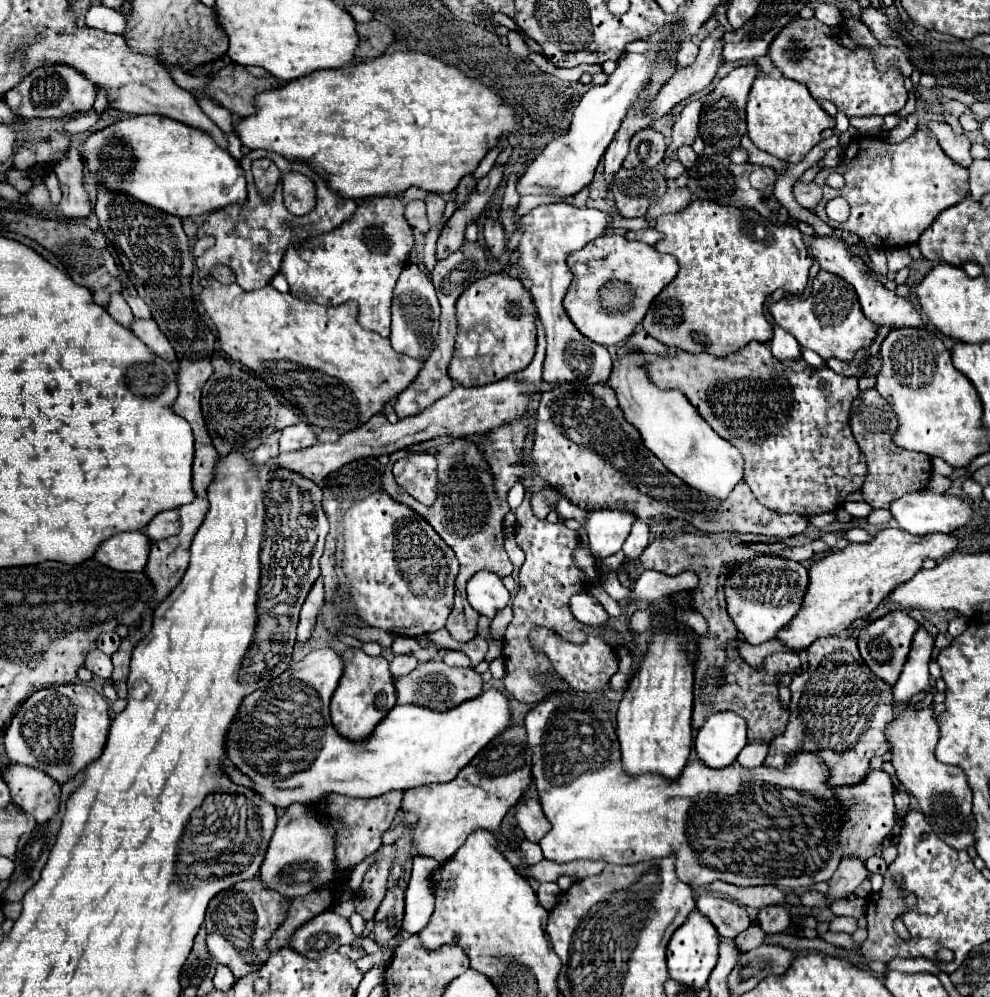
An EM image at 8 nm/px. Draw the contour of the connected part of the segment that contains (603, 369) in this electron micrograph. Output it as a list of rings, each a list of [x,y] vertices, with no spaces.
[[[544,204],[534,208],[530,214],[522,218],[524,224],[524,236],[518,244],[520,260],[516,266],[508,270],[510,276],[526,278],[530,284],[530,294],[534,298],[534,304],[540,312],[540,320],[546,328],[546,360],[544,360],[544,376],[542,380],[550,384],[548,388],[556,388],[570,382],[582,382],[582,384],[604,384],[612,372],[612,356],[604,346],[598,346],[596,342],[590,342],[586,336],[578,332],[578,328],[566,318],[566,312],[562,310],[562,298],[572,282],[572,274],[566,266],[568,254],[584,248],[588,242],[596,240],[608,224],[614,228],[626,228],[626,230],[642,230],[650,228],[650,222],[646,218],[608,218],[600,210],[590,208],[576,208],[572,204]]]

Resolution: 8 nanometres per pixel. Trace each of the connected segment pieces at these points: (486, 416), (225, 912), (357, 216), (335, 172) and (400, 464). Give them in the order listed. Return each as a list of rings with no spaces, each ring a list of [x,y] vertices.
[[[518,374],[508,376],[494,384],[478,386],[478,388],[456,386],[448,396],[440,398],[438,402],[434,402],[434,406],[426,408],[426,412],[416,414],[414,418],[402,418],[396,424],[390,424],[386,420],[386,416],[376,414],[364,426],[346,432],[334,444],[318,444],[318,446],[310,446],[306,450],[294,452],[294,454],[280,454],[270,464],[284,466],[298,474],[306,474],[306,478],[320,484],[330,472],[342,468],[344,464],[360,460],[360,458],[368,458],[368,456],[378,458],[382,454],[394,454],[400,448],[406,448],[410,444],[420,444],[420,442],[426,442],[430,438],[440,438],[440,436],[454,436],[454,438],[480,436],[504,422],[512,422],[514,418],[520,418],[524,414],[526,406],[528,406],[528,400],[522,394]]]
[[[256,876],[254,880],[236,882],[234,886],[222,890],[206,910],[206,930],[208,930],[208,950],[210,954],[224,966],[232,970],[236,978],[242,978],[254,970],[260,970],[262,964],[270,958],[270,950],[266,942],[278,930],[278,926],[286,920],[288,910],[286,896],[270,890],[262,880]]]
[[[370,198],[362,200],[356,212],[328,234],[310,238],[300,246],[288,246],[280,274],[290,286],[294,298],[340,306],[356,300],[360,306],[360,324],[380,336],[390,334],[390,304],[398,274],[408,262],[408,252],[414,246],[412,228],[404,218],[400,198]]]
[[[392,52],[392,54],[384,54],[380,58],[376,58],[374,62],[364,62],[358,66],[348,66],[348,68],[336,68],[336,70],[320,70],[320,72],[312,72],[304,78],[292,80],[288,84],[284,84],[278,90],[268,90],[262,92],[258,96],[256,102],[258,110],[254,116],[244,118],[240,122],[240,126],[236,128],[240,140],[244,146],[248,146],[250,150],[268,150],[268,152],[278,152],[282,154],[286,160],[290,162],[306,162],[306,164],[314,164],[314,170],[322,172],[328,178],[328,186],[342,194],[344,198],[370,198],[370,196],[388,196],[388,194],[398,194],[398,192],[406,192],[410,186],[422,188],[426,192],[438,192],[438,194],[446,194],[452,192],[458,182],[462,180],[462,176],[472,174],[476,170],[476,166],[480,164],[480,160],[498,146],[498,140],[508,136],[508,134],[516,134],[518,132],[518,120],[516,120],[516,112],[514,108],[510,108],[508,104],[502,102],[502,98],[498,94],[494,94],[492,90],[488,90],[484,84],[468,78],[464,72],[460,72],[456,66],[450,66],[434,56],[422,54],[422,52]]]
[[[412,454],[394,464],[396,482],[424,506],[432,506],[438,494],[434,456]]]

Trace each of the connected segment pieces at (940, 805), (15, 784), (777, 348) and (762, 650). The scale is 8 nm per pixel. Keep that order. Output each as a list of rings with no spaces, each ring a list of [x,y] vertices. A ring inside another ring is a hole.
[[[906,706],[900,714],[886,726],[886,740],[890,742],[892,766],[896,768],[898,780],[906,790],[918,800],[926,820],[932,830],[952,848],[964,850],[974,842],[974,814],[972,814],[972,790],[966,776],[958,766],[948,766],[936,760],[934,748],[940,738],[940,728],[936,722],[936,712],[932,708]]]
[[[12,764],[4,774],[12,802],[32,814],[38,824],[48,822],[60,806],[60,784],[30,766]]]
[[[782,328],[774,330],[774,338],[770,342],[770,350],[772,350],[772,356],[782,360],[782,362],[784,360],[796,360],[796,358],[800,358],[800,344],[796,342],[794,336],[790,336]]]
[[[776,640],[758,644],[758,646],[752,646],[752,644],[748,644],[748,642],[740,642],[736,648],[738,648],[740,656],[746,658],[746,662],[748,662],[752,668],[756,668],[756,670],[762,670],[762,668],[764,668],[764,658],[766,658],[766,656],[770,656],[772,652],[784,650],[782,644],[776,642]]]

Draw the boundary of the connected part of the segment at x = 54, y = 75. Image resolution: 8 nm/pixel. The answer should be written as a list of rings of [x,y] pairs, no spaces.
[[[54,64],[54,66],[44,66],[44,68],[34,70],[34,74],[24,78],[4,98],[6,98],[6,104],[10,106],[10,110],[22,118],[58,120],[58,118],[66,118],[70,114],[90,112],[94,98],[96,98],[96,86],[92,86],[92,82],[86,82],[86,78],[82,78],[82,74],[78,74],[74,68]]]

